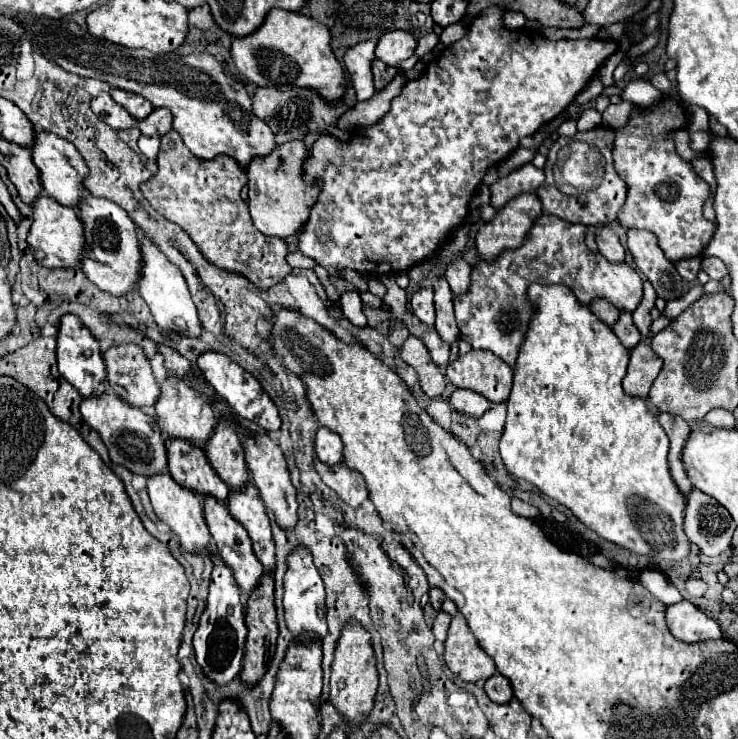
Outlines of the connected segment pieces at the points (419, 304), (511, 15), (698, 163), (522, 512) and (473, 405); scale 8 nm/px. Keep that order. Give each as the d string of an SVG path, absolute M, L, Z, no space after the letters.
M422 287L414 293L412 301L412 313L424 323L424 325L434 325L434 289L432 287Z
M506 11L504 13L504 25L512 27L512 29L524 27L526 25L526 17L522 13L516 13L516 11Z
M702 155L702 157L698 157L698 159L692 159L692 161L690 161L690 165L692 165L692 169L694 169L696 173L700 173L700 177L702 177L706 183L710 183L712 193L714 193L716 179L714 179L714 173L712 173L712 163L708 161L708 157L706 157L706 155Z
M516 497L512 499L512 511L516 515L520 515L520 517L526 517L526 519L536 519L540 515L534 505L530 505L530 503L522 501L522 499L516 499Z
M456 389L456 391L450 395L448 403L450 403L456 411L466 413L466 415L472 415L472 417L484 415L486 409L488 409L488 405L490 405L482 395L474 393L474 391L468 391L468 389Z

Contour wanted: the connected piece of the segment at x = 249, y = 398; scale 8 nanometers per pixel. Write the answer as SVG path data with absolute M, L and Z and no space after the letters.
M210 351L202 353L202 357L198 357L198 369L202 371L202 375L208 381L208 385L214 387L218 397L224 399L234 409L234 413L238 413L240 417L256 423L264 431L280 429L280 417L278 417L278 409L276 409L274 401L268 397L268 393L262 389L262 385L248 371L238 367L226 355L210 353Z

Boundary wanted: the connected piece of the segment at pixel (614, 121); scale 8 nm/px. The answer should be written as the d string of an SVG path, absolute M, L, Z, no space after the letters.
M622 101L618 105L608 105L608 109L602 113L602 125L610 129L622 129L628 125L632 117L634 105L630 101Z

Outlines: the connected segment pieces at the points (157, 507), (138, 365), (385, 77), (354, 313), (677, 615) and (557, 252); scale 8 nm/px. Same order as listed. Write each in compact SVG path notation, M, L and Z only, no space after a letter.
M170 473L160 475L160 477L148 477L148 493L150 493L150 501L154 507L154 513L158 515L158 519L162 523L166 523L172 533L178 537L180 547L186 553L192 555L200 555L202 551L206 551L206 547L210 545L210 531L208 525L204 521L204 509L202 509L202 497L196 497L196 493L192 493L190 489L180 487Z
M138 345L110 347L104 355L108 385L114 395L132 407L154 407L160 397L150 363Z
M376 59L374 65L372 65L372 71L374 71L376 91L382 91L382 89L394 79L394 75L398 73L398 67L388 67L388 65L384 65L384 63L380 63L380 61Z
M358 291L342 293L340 295L340 309L350 319L352 325L356 325L356 327L366 325L366 317L364 317L364 311L362 311L362 299L360 299Z
M680 601L666 607L666 625L670 633L680 641L706 641L706 639L720 639L718 623L700 611L690 601Z
M540 215L530 229L524 245L514 251L504 251L494 263L480 261L472 271L470 291L454 301L456 321L474 349L488 349L510 367L516 361L532 305L528 305L526 289L530 283L562 283L574 289L580 303L590 303L594 297L606 297L618 309L634 311L642 299L642 279L626 263L610 263L602 255L592 253L586 243L586 227L580 223L562 221L560 217Z

